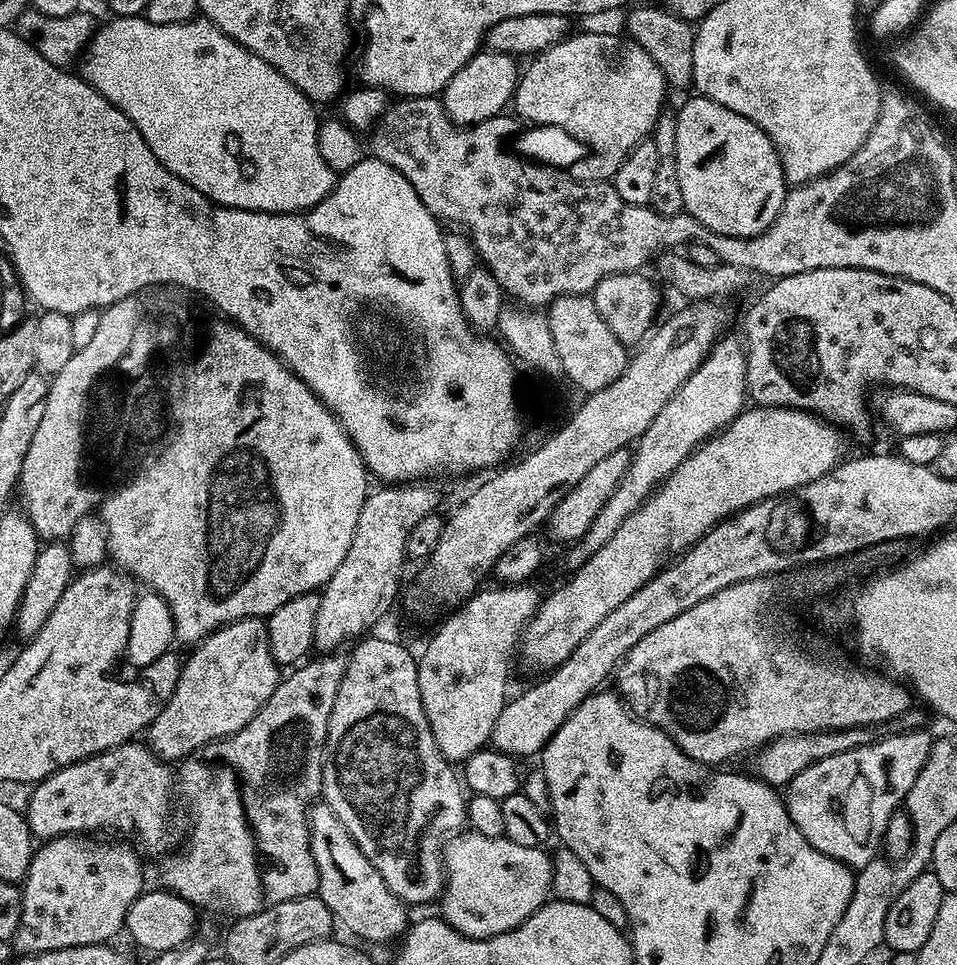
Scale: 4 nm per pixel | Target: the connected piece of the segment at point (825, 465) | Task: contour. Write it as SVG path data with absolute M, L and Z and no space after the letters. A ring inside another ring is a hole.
M745 407L727 428L689 454L640 508L618 526L618 534L602 550L575 569L561 588L541 599L521 635L519 655L543 670L566 662L578 642L614 606L622 606L630 594L653 580L661 568L687 552L713 526L760 500L783 496L801 484L814 482L835 468L845 455L840 432L837 425L824 417L800 408Z

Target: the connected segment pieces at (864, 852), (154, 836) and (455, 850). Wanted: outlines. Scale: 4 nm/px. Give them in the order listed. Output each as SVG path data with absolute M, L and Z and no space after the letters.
M900 730L897 736L878 738L872 744L858 746L854 750L846 750L842 754L834 754L830 758L822 758L822 762L814 762L795 776L783 789L784 805L798 830L802 830L802 838L814 846L822 854L859 870L877 859L882 848L884 832L887 824L904 800L910 794L910 786L914 786L914 778L926 766L926 758L932 749L933 733L925 730Z
M129 742L94 754L82 762L74 762L57 772L51 772L45 780L31 789L32 797L28 800L28 808L26 807L26 819L33 837L43 842L53 840L56 836L117 832L120 835L117 837L130 838L131 843L141 853L149 852L152 856L163 857L169 851L168 803L174 800L174 772L168 768L171 767L147 743Z
M468 830L451 837L450 850L445 851L443 857L446 879L438 900L439 915L451 931L475 940L485 940L514 930L543 904L549 903L552 896L552 857L544 848L518 846L518 842L510 842L505 835L483 836Z

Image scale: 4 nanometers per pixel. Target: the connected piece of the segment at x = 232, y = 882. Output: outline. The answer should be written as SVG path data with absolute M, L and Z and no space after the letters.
M187 764L178 772L178 800L192 811L192 829L188 832L188 845L181 852L173 851L163 861L165 864L160 868L160 880L164 884L161 885L172 895L190 902L197 910L214 908L220 904L221 910L229 912L232 918L259 912L262 907L262 864L258 859L256 838L248 827L248 819L244 817L244 799L240 797L239 779L227 766L208 769L204 764Z

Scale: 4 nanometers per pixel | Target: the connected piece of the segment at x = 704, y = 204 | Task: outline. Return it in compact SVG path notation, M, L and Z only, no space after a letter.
M696 94L681 106L676 118L676 161L678 162L678 186L682 186L684 211L690 213L704 228L727 236L757 236L762 234L778 218L789 185L784 179L780 156L771 138L750 118L726 110L718 102Z

